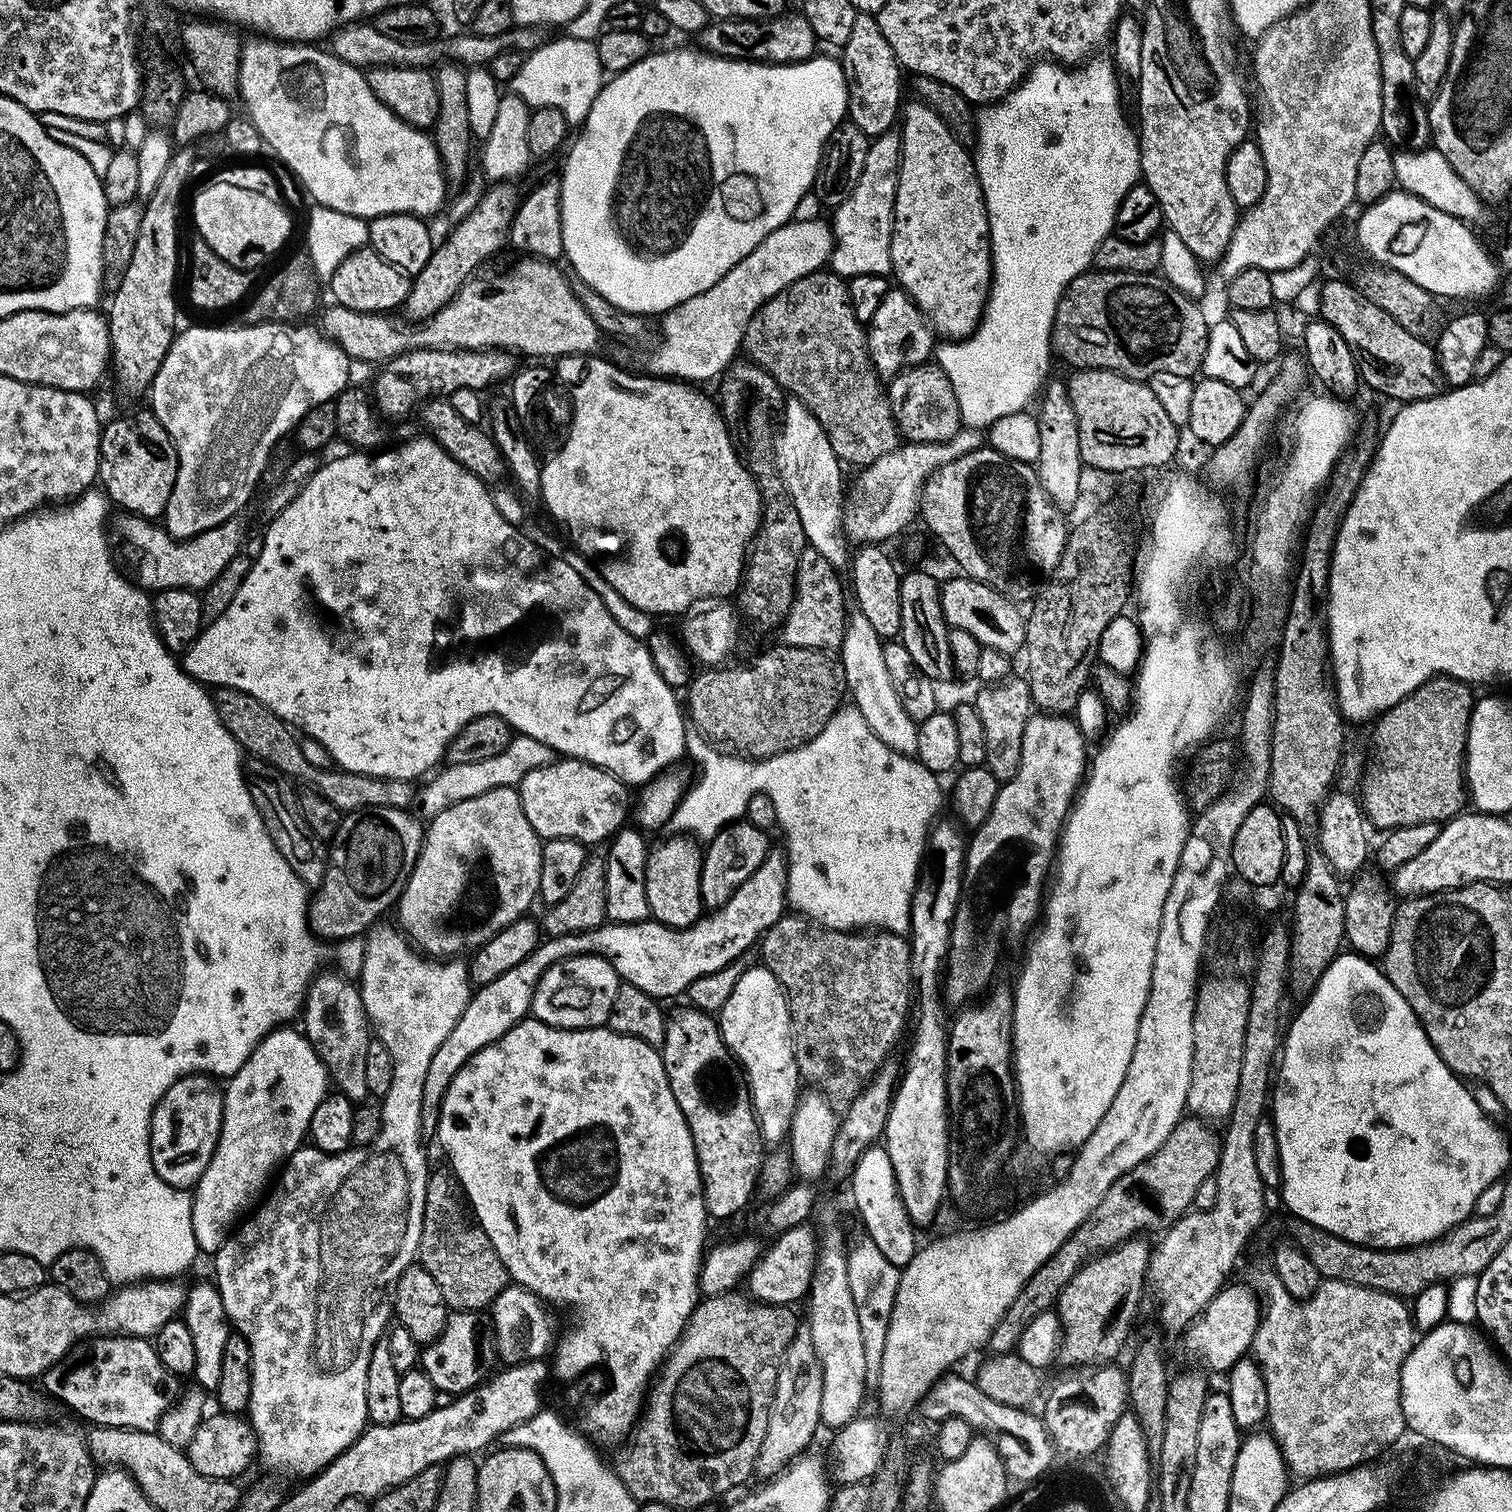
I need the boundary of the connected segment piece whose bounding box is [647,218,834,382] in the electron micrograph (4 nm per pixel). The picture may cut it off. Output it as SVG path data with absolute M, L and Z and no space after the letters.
M824 218L810 222L791 219L778 230L766 234L766 238L762 238L762 242L758 242L758 246L754 246L754 250L750 250L750 254L738 261L710 290L694 294L694 298L686 298L686 302L663 313L661 320L664 321L660 326L658 324L658 343L651 349L653 352L647 371L658 378L675 378L681 382L715 381L737 357L743 345L746 326L757 310L798 278L821 271L829 263L833 247L832 226Z

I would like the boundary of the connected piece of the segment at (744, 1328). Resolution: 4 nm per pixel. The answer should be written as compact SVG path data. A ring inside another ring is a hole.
M738 1290L724 1292L722 1295L709 1296L697 1303L696 1309L690 1314L688 1325L684 1328L675 1348L672 1349L669 1357L661 1365L657 1378L650 1388L650 1399L642 1412L642 1419L632 1429L630 1439L627 1441L628 1449L616 1456L614 1471L618 1479L624 1483L626 1490L640 1504L665 1504L673 1510L680 1508L700 1508L719 1496L735 1490L739 1484L744 1484L748 1479L753 1479L756 1471L756 1460L758 1452L762 1448L763 1439L766 1438L767 1423L769 1422L770 1406L774 1402L774 1393L777 1389L778 1370L781 1360L785 1356L790 1342L796 1336L800 1327L800 1321L796 1318L796 1311L789 1305L767 1305L752 1299L750 1296ZM704 1404L710 1404L711 1411L705 1413Z

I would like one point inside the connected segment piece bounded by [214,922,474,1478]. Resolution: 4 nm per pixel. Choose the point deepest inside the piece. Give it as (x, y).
(308, 1280)

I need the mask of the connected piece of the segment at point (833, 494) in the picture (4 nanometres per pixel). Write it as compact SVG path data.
M792 398L783 405L776 434L776 461L782 482L786 482L790 498L794 498L794 507L798 509L798 519L802 522L802 530L806 530L809 545L818 550L830 566L838 570L847 569L850 548L844 534L846 483L840 477L842 461L834 454L830 438L826 438L826 430L822 430L818 418L810 414L801 400Z

